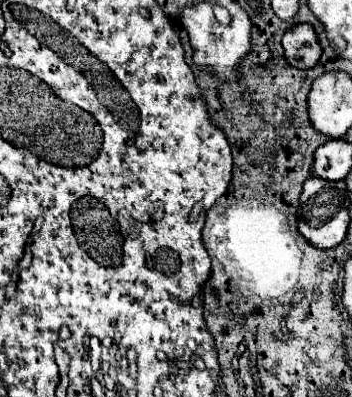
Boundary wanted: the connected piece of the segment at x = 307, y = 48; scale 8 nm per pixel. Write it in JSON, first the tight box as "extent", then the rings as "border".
{"extent":[282,23,322,69],"border":[[[298,23],[292,29],[288,29],[282,37],[282,47],[288,63],[298,69],[314,67],[322,55],[318,35],[308,23]]]}

